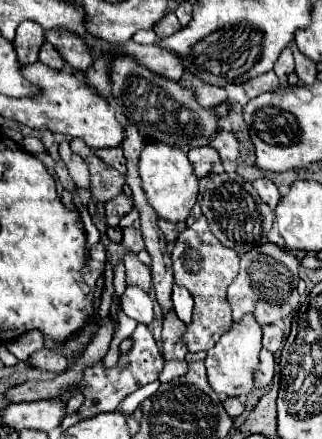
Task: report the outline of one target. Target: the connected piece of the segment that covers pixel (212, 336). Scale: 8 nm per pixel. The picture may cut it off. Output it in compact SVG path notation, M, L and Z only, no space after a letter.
M201 215L191 227L179 233L171 259L173 259L175 283L187 287L195 301L193 319L191 323L185 325L181 341L187 345L191 353L207 351L211 349L213 341L219 339L219 335L233 323L231 307L227 305L225 291L231 285L231 281L237 277L239 253L235 253L235 249L227 249L225 245L221 245L221 241L209 231L207 219Z

